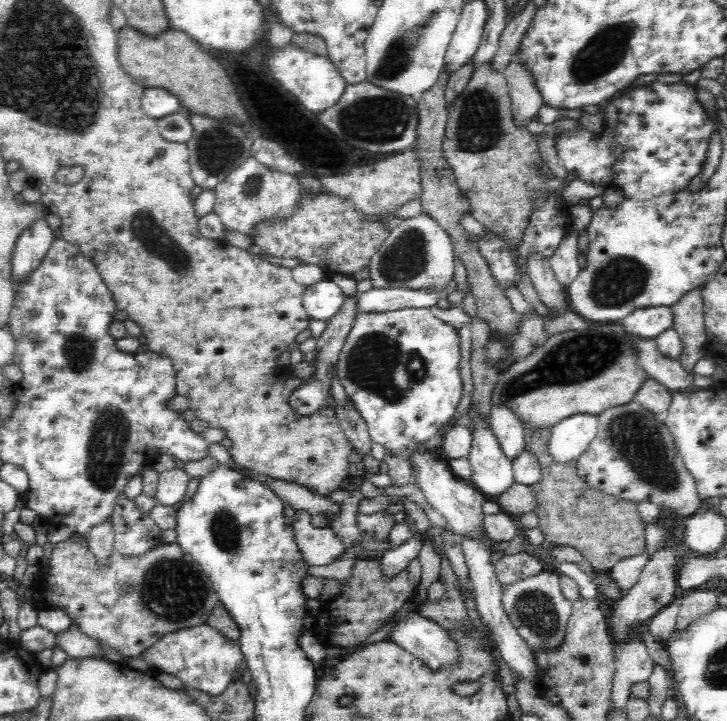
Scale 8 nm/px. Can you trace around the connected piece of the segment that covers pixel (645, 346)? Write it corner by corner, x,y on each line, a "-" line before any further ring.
637,338
638,347
638,362
644,371
647,372
647,377
663,384
671,393
672,392
686,392
694,385
693,375
686,373
684,368
672,358
664,357
658,353
657,342
655,340
648,340
646,338

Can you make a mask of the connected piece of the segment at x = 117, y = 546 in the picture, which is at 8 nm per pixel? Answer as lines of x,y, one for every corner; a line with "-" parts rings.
125,495
120,496
110,521
115,534
113,548
125,557
143,555
150,549
155,549
157,545
166,543
163,539
163,530
149,517
149,513
145,513
138,505
128,500

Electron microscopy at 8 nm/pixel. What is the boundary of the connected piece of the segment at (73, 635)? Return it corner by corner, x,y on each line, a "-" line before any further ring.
71,620
68,630
58,632
56,635
56,644
60,649
66,652
70,658
88,658
88,656
97,656
104,658
102,649
98,647
98,643
93,638
86,636
80,630
79,624

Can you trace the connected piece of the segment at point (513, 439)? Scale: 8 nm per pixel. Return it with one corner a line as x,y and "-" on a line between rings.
491,407
490,427
504,455
512,462
525,449
525,428
510,408

